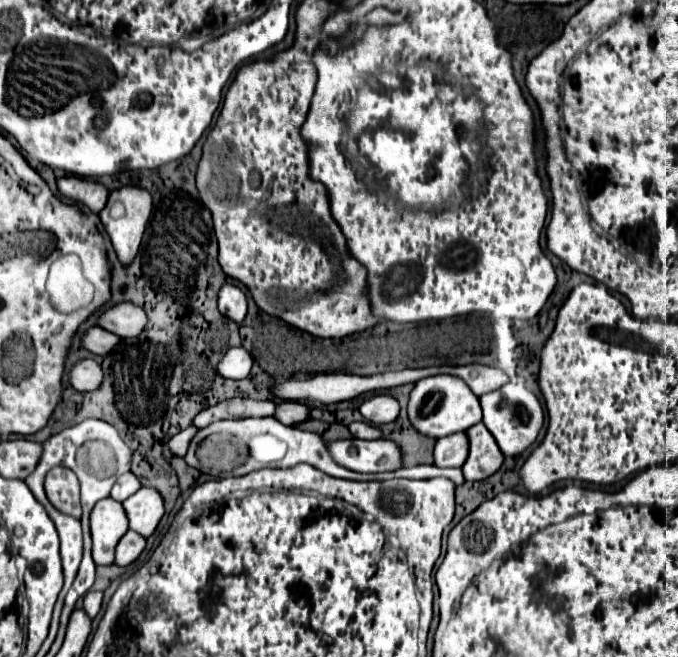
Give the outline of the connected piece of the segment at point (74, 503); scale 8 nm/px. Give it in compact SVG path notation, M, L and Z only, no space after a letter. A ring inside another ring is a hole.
M52 467L46 473L44 479L44 487L46 487L46 495L50 499L50 503L68 515L74 515L80 519L82 509L80 509L80 487L78 487L78 479L76 475L68 469L68 467Z

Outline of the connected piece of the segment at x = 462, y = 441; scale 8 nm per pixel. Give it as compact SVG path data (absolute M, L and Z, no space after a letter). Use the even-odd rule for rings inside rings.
M454 433L436 441L434 465L438 467L462 467L468 457L466 433Z

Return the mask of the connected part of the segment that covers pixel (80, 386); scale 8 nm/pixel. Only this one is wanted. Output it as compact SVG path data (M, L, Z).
M80 359L70 369L68 381L76 391L94 391L102 383L102 369L94 359Z

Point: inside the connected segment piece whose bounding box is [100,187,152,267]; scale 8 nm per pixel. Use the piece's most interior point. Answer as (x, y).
(125, 233)

